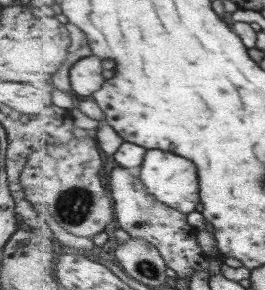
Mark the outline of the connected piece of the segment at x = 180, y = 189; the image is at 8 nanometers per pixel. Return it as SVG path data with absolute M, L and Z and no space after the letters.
M148 150L144 162L137 170L140 180L145 184L146 190L154 195L161 203L168 205L182 213L192 213L200 205L200 181L198 181L198 167L190 163L190 159L170 153L170 151Z

